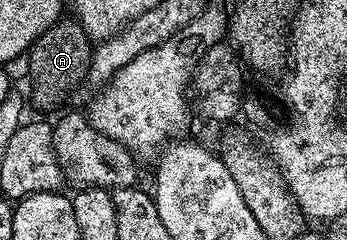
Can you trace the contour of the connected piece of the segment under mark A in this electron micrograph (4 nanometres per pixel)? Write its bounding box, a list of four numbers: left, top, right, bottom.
[28,19,94,109]

